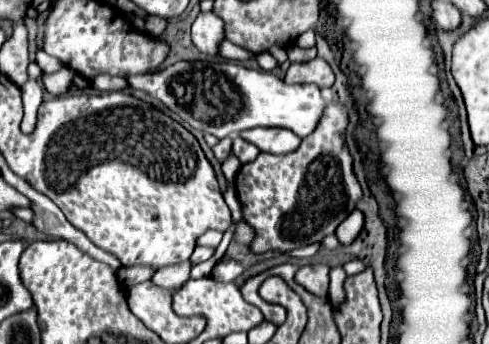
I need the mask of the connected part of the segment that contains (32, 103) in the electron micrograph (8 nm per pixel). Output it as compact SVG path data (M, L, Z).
M31 62L28 66L28 79L25 85L21 85L23 93L23 107L25 107L25 117L21 123L21 129L25 133L31 133L37 125L37 113L39 105L43 103L43 89L39 85L38 78L42 75L42 70L36 62Z

